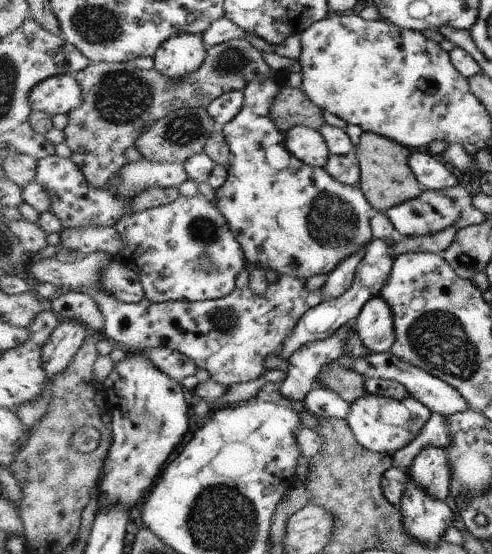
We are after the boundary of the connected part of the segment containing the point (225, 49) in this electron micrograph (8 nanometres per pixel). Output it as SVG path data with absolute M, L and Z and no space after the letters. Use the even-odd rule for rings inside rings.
M246 38L232 39L218 46L208 49L208 58L204 66L198 72L188 75L186 78L170 78L156 67L152 70L144 70L137 65L137 61L127 63L99 62L92 63L86 70L76 73L76 78L83 84L86 100L80 108L72 110L70 124L65 128L67 145L72 149L72 158L80 165L88 180L96 188L108 187L122 174L124 168L131 161L126 156L126 150L136 147L136 142L144 132L148 132L159 120L166 118L168 114L186 107L210 107L220 96L230 91L242 91L252 80L264 80L271 76L272 69L264 62L262 54Z

